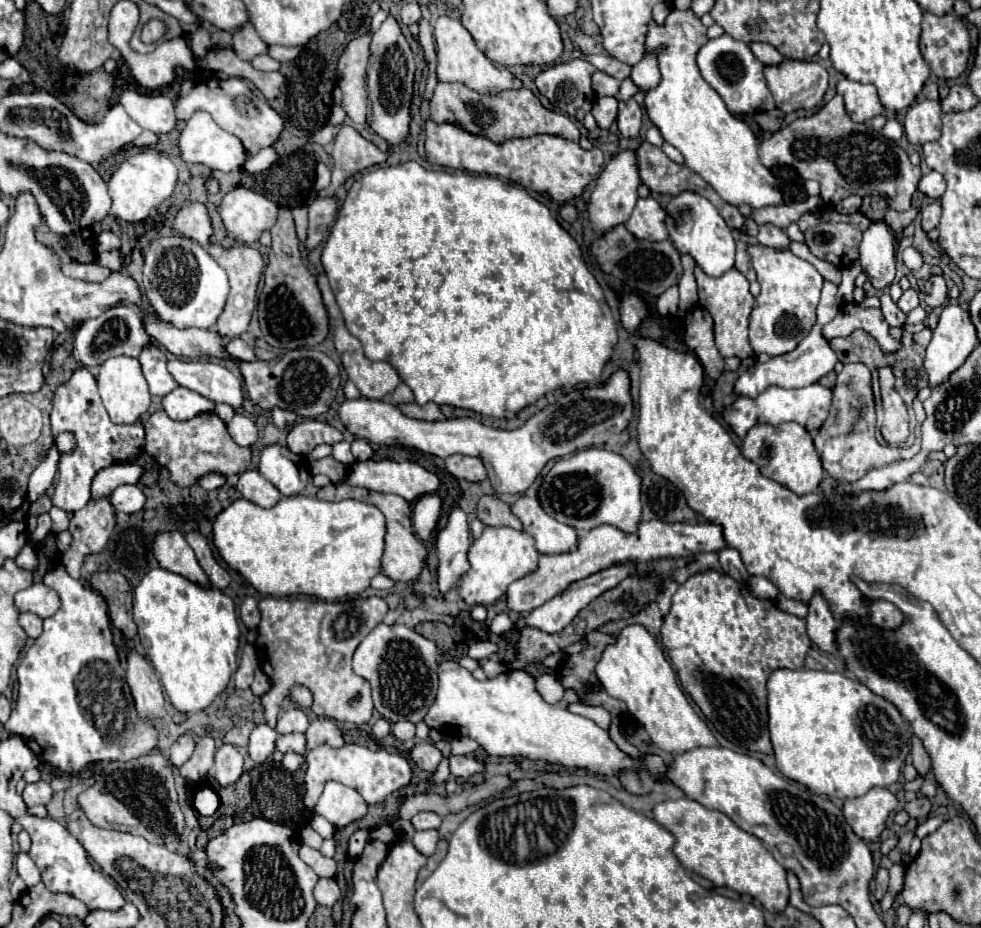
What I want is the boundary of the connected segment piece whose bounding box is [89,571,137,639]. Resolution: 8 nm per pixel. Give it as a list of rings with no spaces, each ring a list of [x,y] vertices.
[[[115,571],[109,573],[93,573],[89,579],[89,585],[103,595],[109,607],[109,617],[115,627],[123,631],[127,639],[133,639],[137,635],[137,625],[131,617],[131,585],[129,581]]]

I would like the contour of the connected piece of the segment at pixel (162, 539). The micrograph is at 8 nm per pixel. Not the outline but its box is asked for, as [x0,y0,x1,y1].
[153,531,209,585]

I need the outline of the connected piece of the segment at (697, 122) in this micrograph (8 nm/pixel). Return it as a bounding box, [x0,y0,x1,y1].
[643,9,783,209]

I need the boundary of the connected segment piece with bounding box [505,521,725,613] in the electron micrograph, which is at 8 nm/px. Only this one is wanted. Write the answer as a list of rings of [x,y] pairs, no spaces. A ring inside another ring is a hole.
[[[649,521],[641,523],[637,533],[623,533],[611,525],[595,527],[579,535],[579,547],[573,553],[561,555],[541,555],[537,571],[517,579],[507,589],[507,607],[515,613],[529,613],[539,605],[547,603],[551,597],[559,595],[573,581],[585,579],[593,573],[609,569],[621,563],[649,563],[655,559],[673,559],[673,557],[693,557],[703,551],[719,551],[725,547],[723,527],[717,523],[667,523],[667,521]]]

